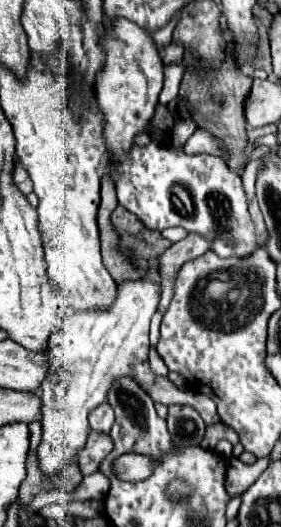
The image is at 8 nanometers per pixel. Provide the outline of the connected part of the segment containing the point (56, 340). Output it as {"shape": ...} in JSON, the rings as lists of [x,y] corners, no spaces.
{"shape":[[[142,276],[140,280],[124,282],[118,286],[116,302],[110,310],[104,312],[72,312],[64,318],[62,328],[50,336],[48,340],[48,362],[50,372],[40,386],[42,400],[42,442],[38,446],[40,468],[48,476],[56,476],[64,470],[70,458],[78,456],[78,450],[86,444],[88,436],[88,412],[96,408],[100,402],[106,402],[108,390],[114,380],[122,376],[134,378],[140,386],[148,390],[154,402],[170,404],[186,404],[198,410],[204,422],[216,424],[220,422],[216,404],[192,390],[178,390],[168,378],[160,378],[152,374],[148,366],[148,326],[150,318],[156,312],[160,300],[160,288]]]}

